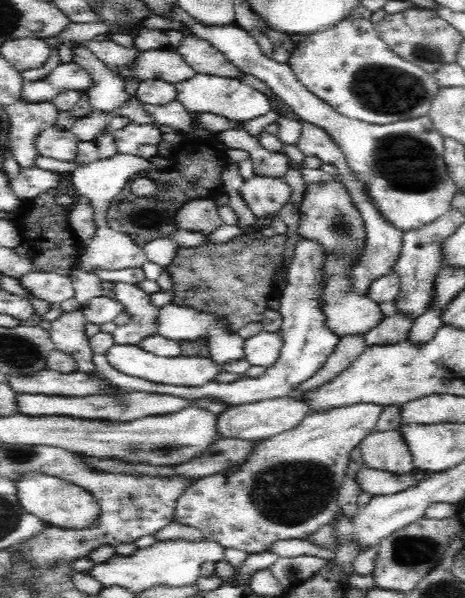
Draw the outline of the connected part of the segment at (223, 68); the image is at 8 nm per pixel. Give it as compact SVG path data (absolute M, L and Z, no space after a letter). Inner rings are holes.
M185 36L187 36L185 45L182 45L177 51L180 51L184 59L196 69L197 74L205 73L241 82L245 81L248 74L228 61L225 55L217 50L213 44L199 38L199 36Z

